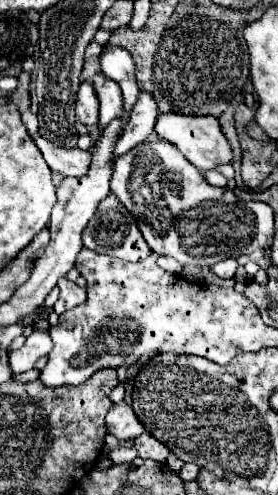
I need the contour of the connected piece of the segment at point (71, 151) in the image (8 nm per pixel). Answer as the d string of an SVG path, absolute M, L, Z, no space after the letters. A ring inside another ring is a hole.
M32 134L34 144L42 152L46 164L50 166L52 172L62 174L62 176L82 176L88 172L90 158L92 154L80 148L60 148L48 140L44 140L40 134Z

